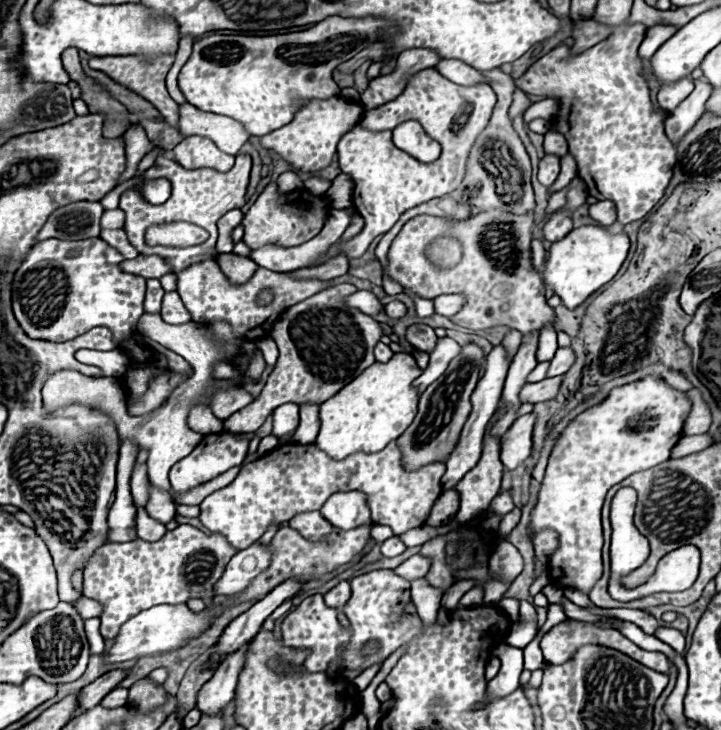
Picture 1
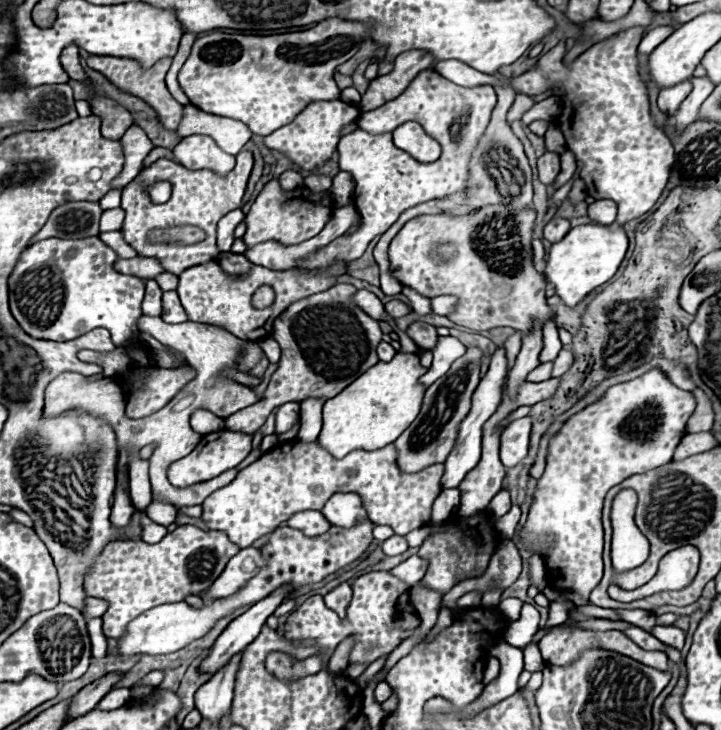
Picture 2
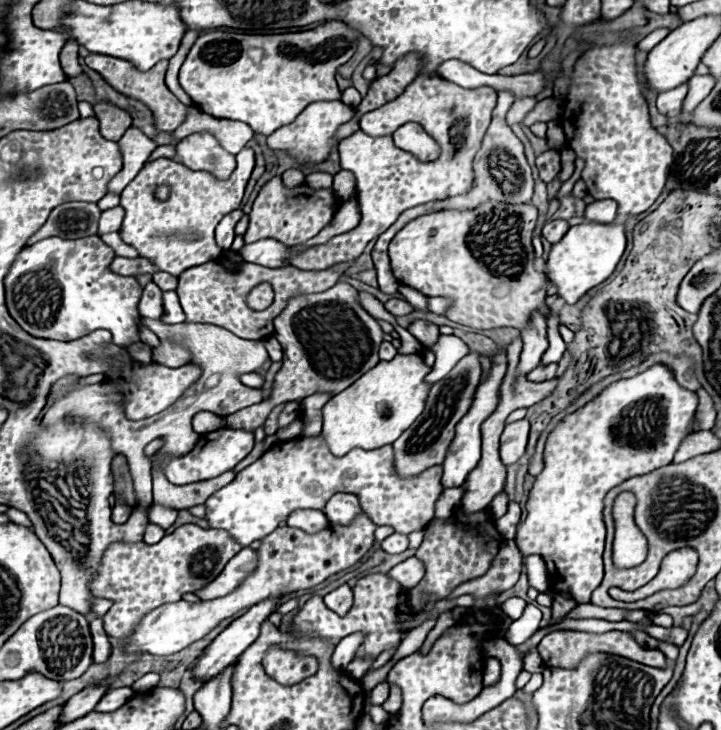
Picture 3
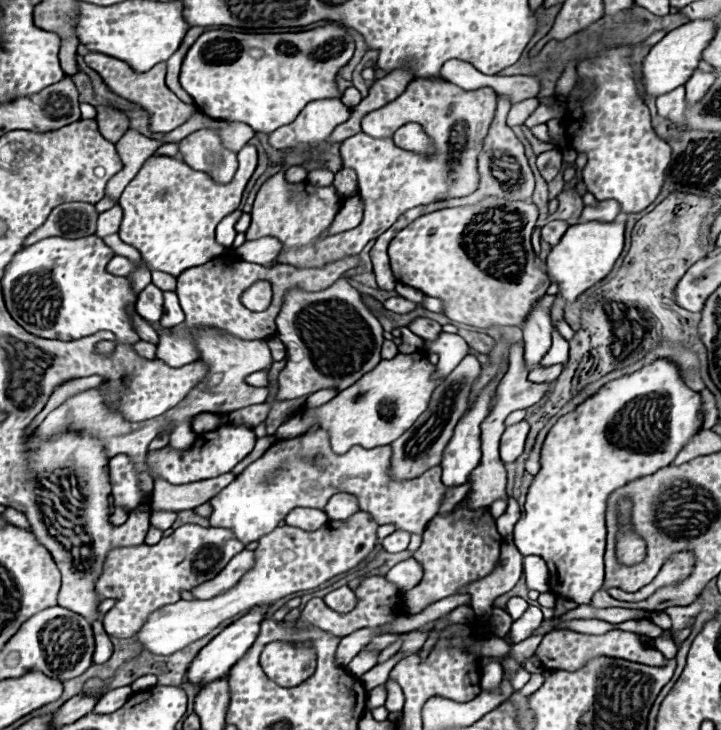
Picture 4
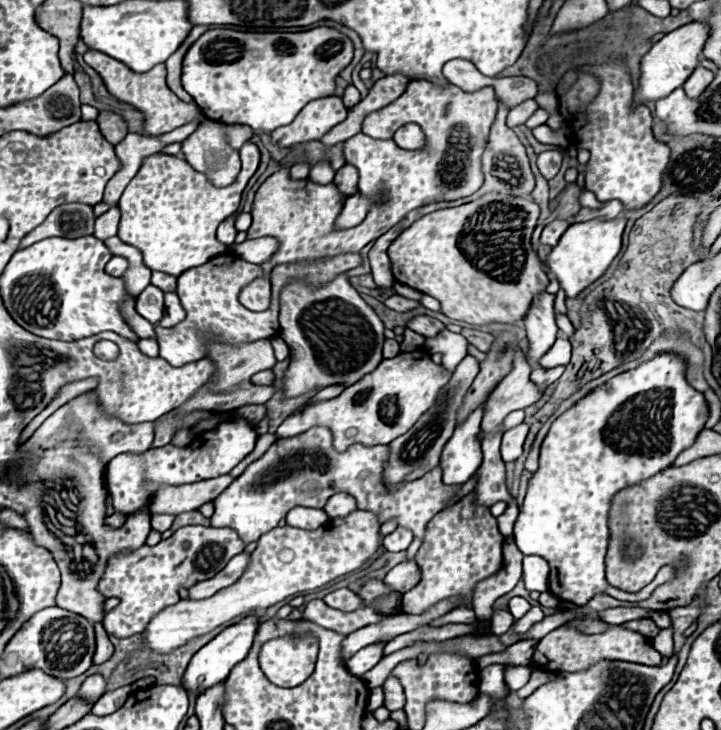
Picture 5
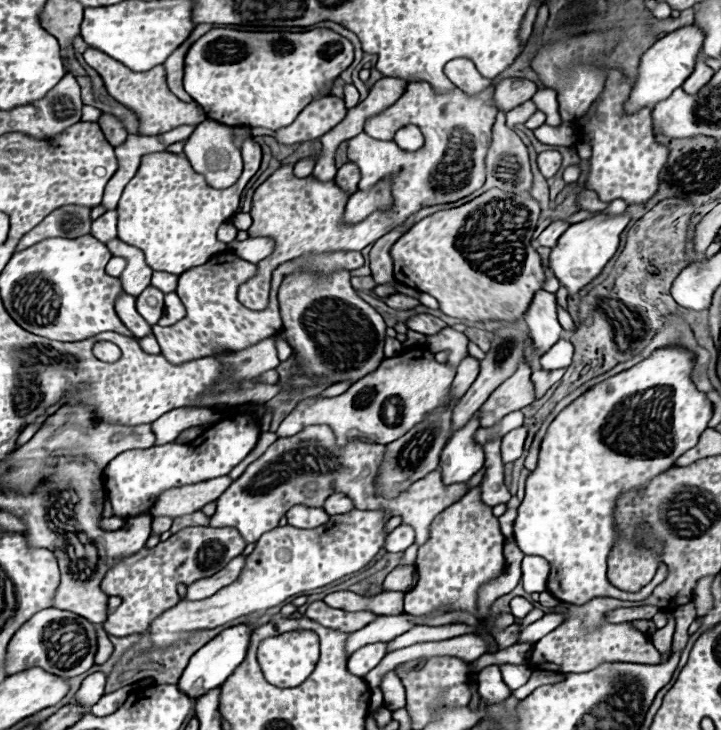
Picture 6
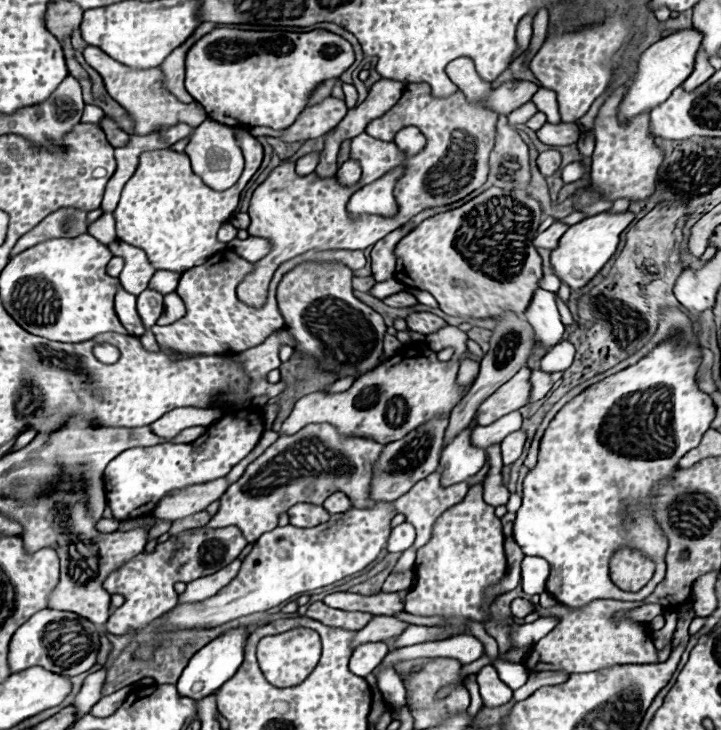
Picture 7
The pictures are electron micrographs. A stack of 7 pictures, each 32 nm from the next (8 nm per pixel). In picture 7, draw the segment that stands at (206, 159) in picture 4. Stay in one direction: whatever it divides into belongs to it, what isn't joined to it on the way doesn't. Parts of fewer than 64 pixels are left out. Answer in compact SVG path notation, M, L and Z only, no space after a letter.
M204 120L202 126L194 128L190 142L184 150L192 162L192 170L214 190L226 190L230 186L234 186L244 170L244 158L242 158L242 150L236 144L234 138L234 128L232 126L222 126L214 120Z

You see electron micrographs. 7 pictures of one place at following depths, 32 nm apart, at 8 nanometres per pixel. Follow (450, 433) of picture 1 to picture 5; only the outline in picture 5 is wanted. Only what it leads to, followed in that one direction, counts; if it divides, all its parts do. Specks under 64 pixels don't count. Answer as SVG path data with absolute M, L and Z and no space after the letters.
M466 356L456 370L452 372L448 384L440 390L438 394L438 402L434 402L434 406L422 414L422 418L412 426L412 430L408 430L406 434L402 434L402 438L396 438L394 442L390 442L390 460L384 468L384 478L390 484L402 484L402 482L410 482L416 480L420 476L424 476L428 470L436 468L440 464L440 454L442 448L446 446L446 442L450 440L454 426L456 426L456 414L462 408L464 396L470 390L474 378L480 372L480 362L474 356Z

